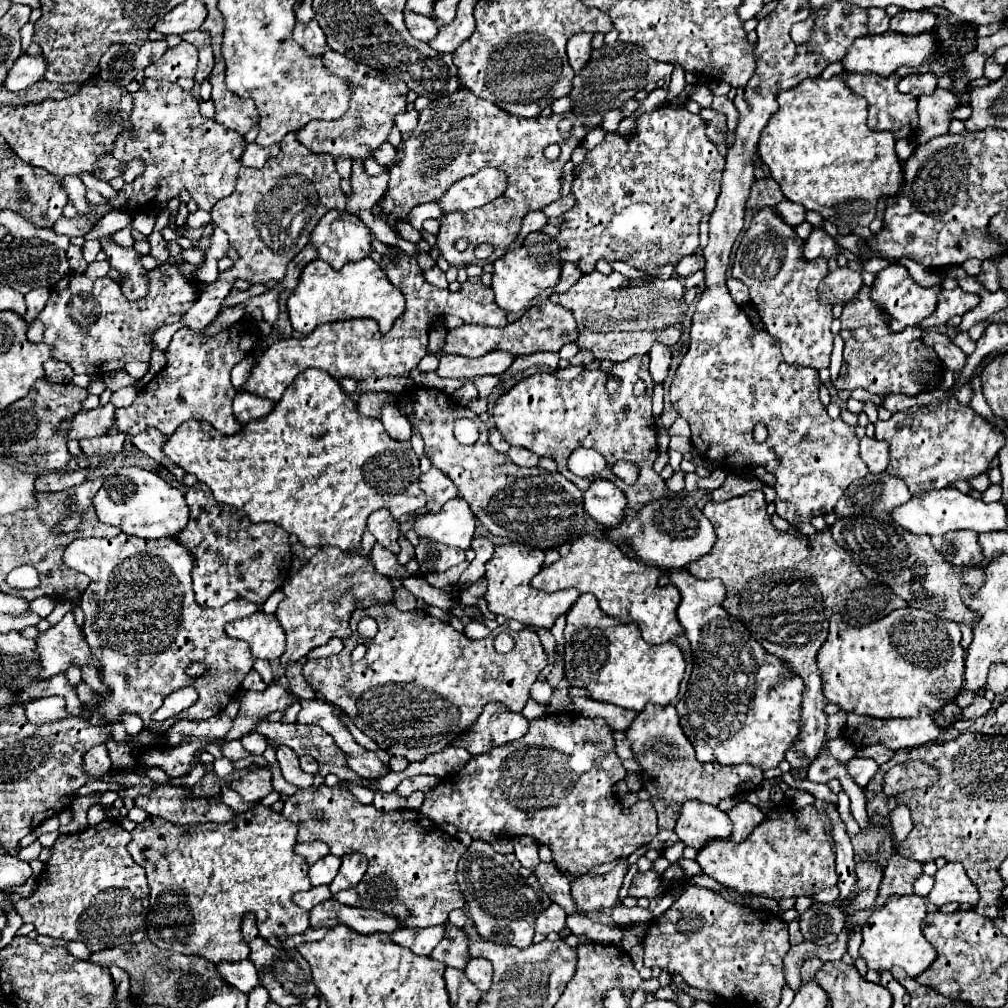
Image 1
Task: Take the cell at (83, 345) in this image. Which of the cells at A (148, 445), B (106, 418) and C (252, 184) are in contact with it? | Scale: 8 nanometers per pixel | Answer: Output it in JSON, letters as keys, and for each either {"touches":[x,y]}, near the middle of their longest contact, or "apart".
{"A":"apart","B":"apart","C":{"touches":[194,304]}}

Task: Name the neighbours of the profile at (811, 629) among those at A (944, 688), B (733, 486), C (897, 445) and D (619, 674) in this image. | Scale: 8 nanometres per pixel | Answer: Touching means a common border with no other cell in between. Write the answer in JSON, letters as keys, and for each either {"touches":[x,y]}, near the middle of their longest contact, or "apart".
{"A":{"touches":[848,625]},"B":{"touches":[743,494]},"C":"apart","D":"apart"}

